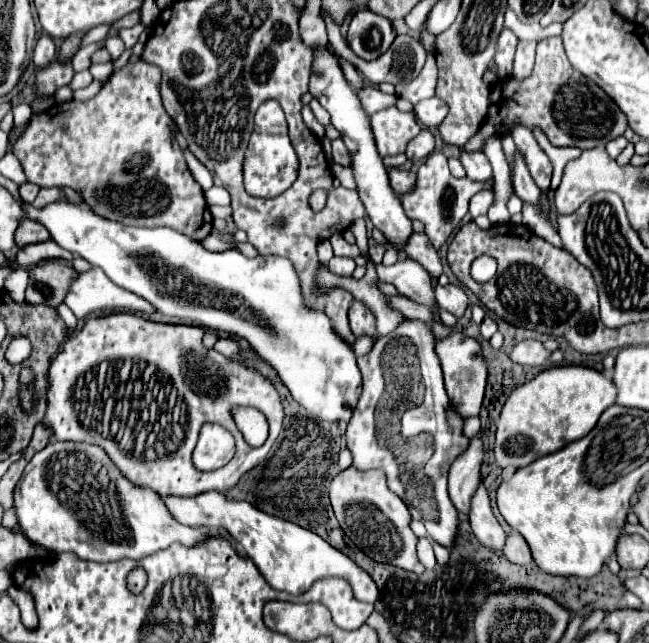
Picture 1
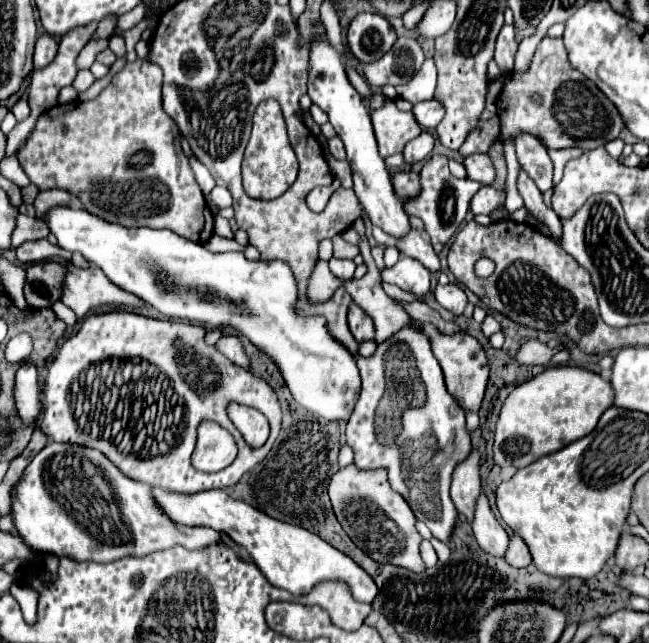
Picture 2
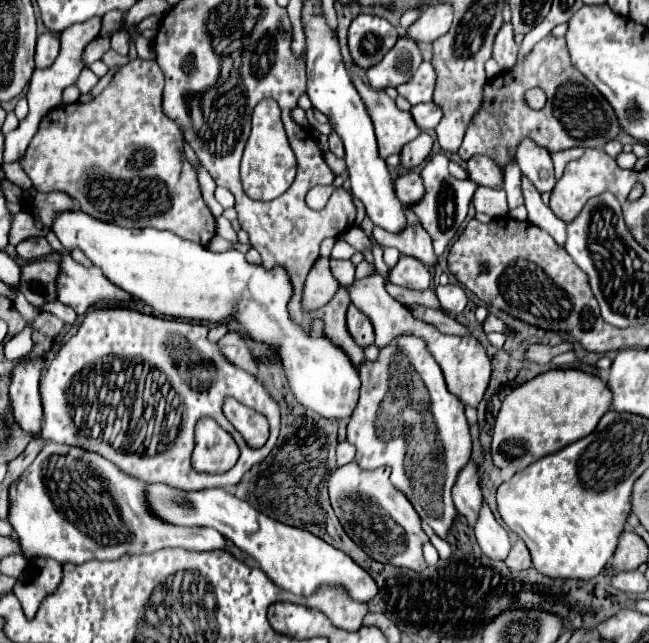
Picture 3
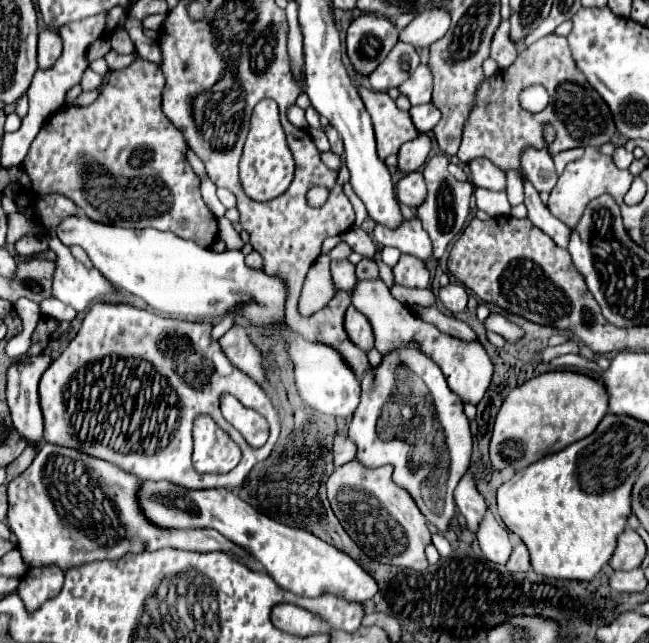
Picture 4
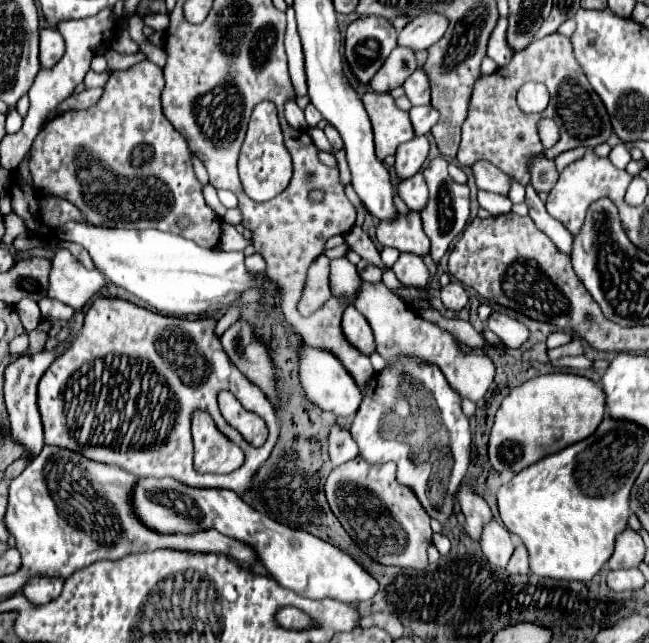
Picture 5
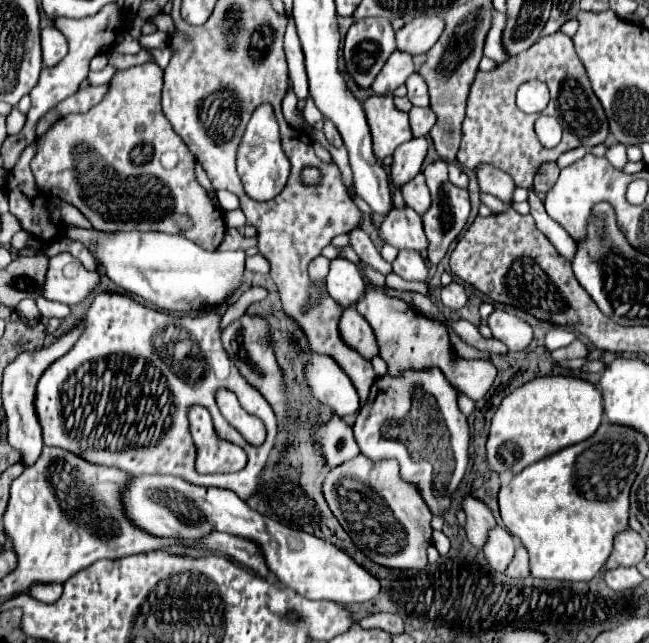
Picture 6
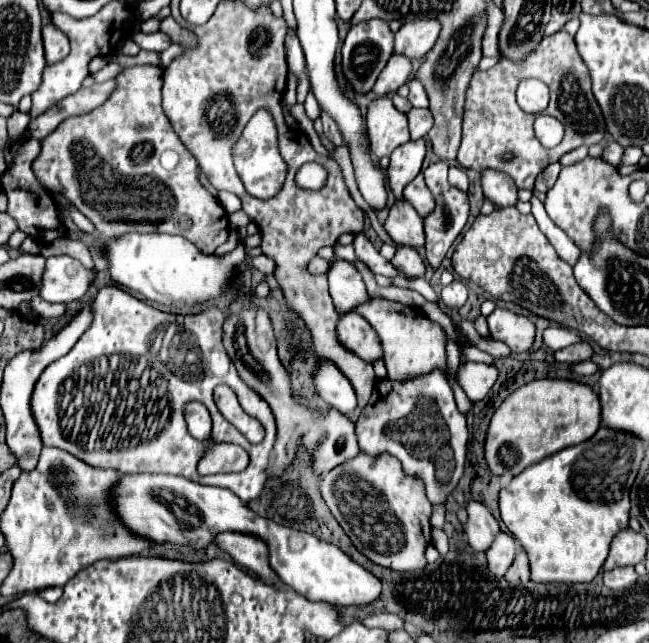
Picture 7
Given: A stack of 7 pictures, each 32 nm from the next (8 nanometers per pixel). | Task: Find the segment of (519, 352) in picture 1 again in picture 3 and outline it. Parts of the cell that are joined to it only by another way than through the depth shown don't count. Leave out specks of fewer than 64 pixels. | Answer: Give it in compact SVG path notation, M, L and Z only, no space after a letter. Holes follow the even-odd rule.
M536 342L536 344L530 344L526 348L524 360L526 362L536 362L536 364L548 364L556 354L562 354L562 352L568 352L568 350L572 350L572 344L568 344L568 342L562 342L556 348Z

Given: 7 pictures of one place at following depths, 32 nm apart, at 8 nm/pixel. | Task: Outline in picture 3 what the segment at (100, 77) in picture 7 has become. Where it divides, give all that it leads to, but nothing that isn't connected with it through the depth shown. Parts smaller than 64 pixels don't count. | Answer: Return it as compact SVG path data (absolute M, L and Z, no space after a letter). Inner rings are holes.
M84 68L84 70L80 72L78 80L76 80L76 88L78 88L82 94L86 94L86 92L90 92L90 88L92 88L96 82L98 82L98 76L96 76L90 68Z

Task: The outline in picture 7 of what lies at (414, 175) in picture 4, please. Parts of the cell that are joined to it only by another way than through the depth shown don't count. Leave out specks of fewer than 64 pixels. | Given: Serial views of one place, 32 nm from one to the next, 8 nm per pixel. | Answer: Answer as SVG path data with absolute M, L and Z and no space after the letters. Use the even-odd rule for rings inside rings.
M418 174L410 184L406 184L404 188L404 200L420 214L426 216L428 212L434 210L434 198L424 182L424 176Z

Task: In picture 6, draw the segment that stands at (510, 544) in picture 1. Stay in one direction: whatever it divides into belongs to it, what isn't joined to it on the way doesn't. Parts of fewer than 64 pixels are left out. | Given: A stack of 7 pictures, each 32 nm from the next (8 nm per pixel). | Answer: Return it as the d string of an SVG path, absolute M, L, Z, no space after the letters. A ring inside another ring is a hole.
M524 546L516 548L516 554L514 554L510 566L506 568L506 574L512 576L512 578L524 578L524 576L530 574L530 570L528 570L528 552L526 552Z

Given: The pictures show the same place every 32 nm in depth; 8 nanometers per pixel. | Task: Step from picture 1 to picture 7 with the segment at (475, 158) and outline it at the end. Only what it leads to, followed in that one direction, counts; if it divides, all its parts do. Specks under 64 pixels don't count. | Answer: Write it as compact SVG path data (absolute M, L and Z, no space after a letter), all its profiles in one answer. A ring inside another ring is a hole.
M482 170L480 174L480 184L484 190L484 196L488 196L490 200L494 200L498 206L506 208L506 206L514 206L516 204L516 184L514 180L498 170Z

